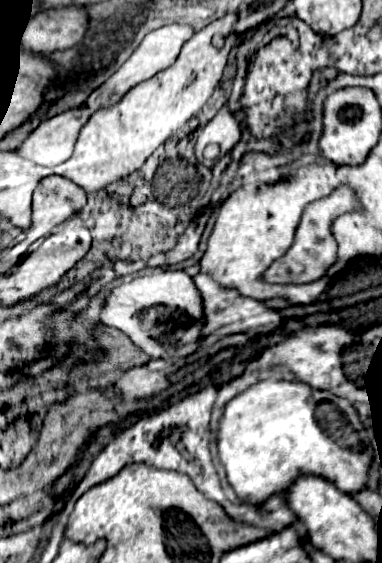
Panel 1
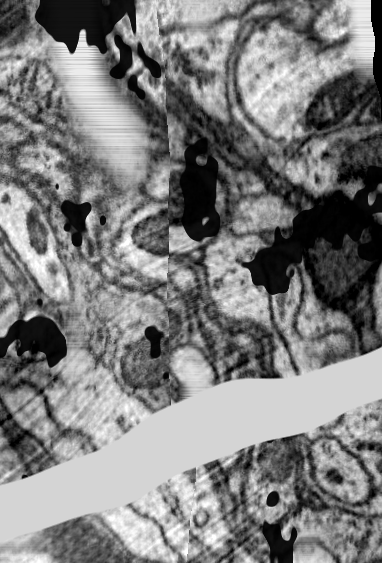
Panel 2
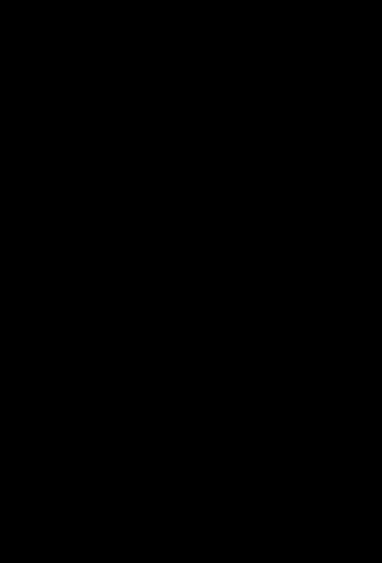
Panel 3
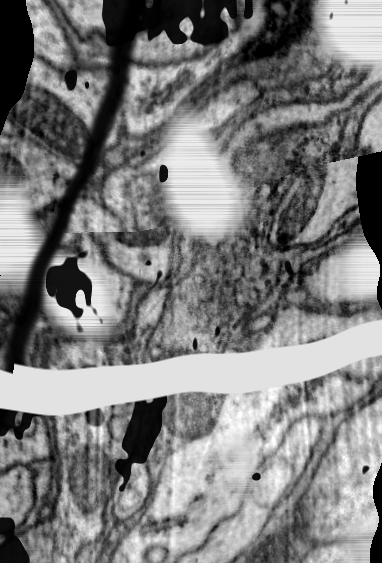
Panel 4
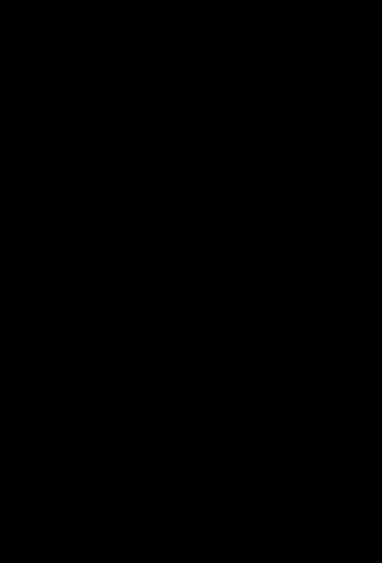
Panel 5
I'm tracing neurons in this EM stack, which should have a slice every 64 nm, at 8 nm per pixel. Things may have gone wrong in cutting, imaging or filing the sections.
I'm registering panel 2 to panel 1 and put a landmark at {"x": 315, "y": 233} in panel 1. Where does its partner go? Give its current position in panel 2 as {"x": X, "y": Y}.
{"x": 284, "y": 307}

